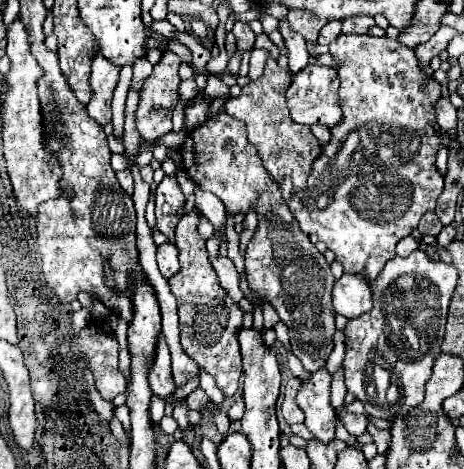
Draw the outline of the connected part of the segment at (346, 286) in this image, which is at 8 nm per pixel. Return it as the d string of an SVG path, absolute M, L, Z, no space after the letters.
M345 273L339 281L333 285L333 307L343 317L359 317L367 313L371 303L371 287L365 277L349 275Z

